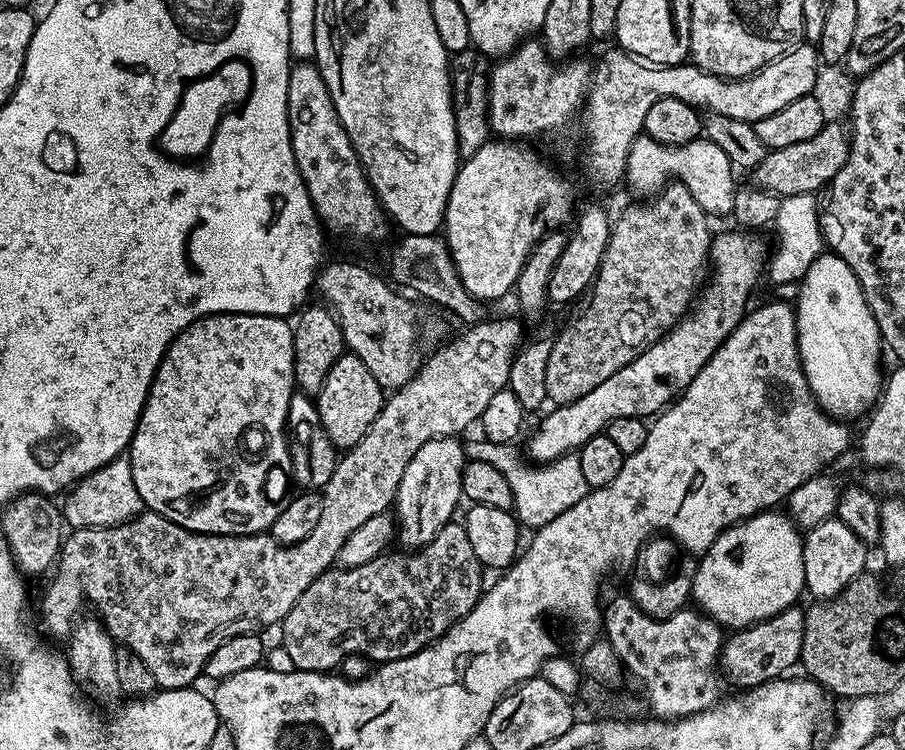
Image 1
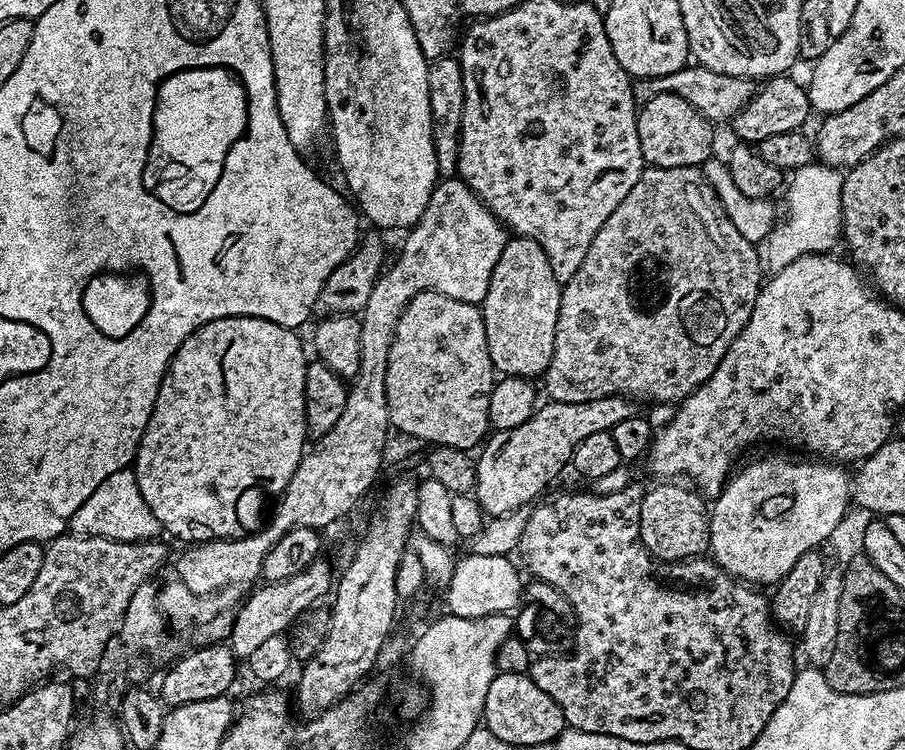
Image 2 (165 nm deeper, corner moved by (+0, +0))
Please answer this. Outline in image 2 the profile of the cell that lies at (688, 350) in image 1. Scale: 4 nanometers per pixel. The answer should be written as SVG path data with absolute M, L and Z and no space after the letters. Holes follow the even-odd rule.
M622 395L594 398L590 402L554 400L541 403L535 414L522 422L522 426L514 426L505 432L493 431L475 457L474 495L485 517L508 516L539 501L545 495L543 492L547 490L548 483L563 468L569 467L578 442L582 442L582 438L590 438L590 434L611 432L614 426L618 426L618 422L634 414L632 404L629 397Z

